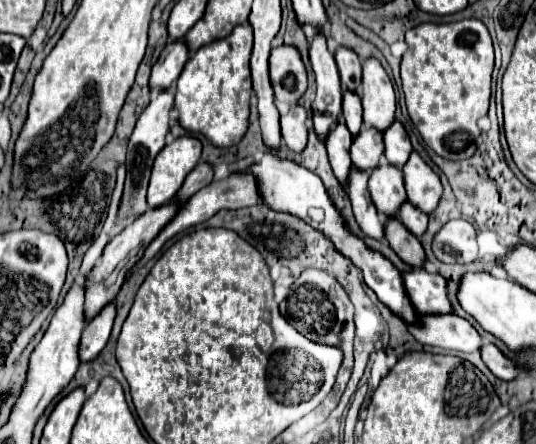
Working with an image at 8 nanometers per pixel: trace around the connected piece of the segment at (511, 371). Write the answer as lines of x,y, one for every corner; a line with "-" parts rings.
484,343
482,349
480,349
480,357
484,361
484,365
498,377
498,379
504,379
504,381
510,381
514,379
520,369
514,365
514,361
510,361
508,357
502,355
502,351
492,345
492,343

